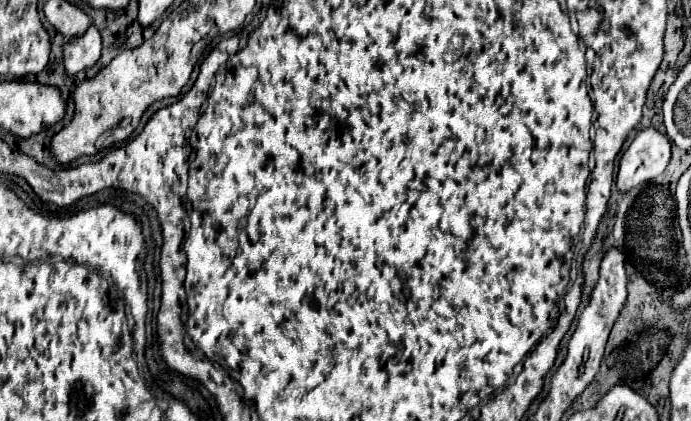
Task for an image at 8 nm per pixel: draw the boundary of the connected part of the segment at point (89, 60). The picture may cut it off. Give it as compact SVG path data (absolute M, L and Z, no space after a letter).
M90 26L82 36L72 38L62 48L64 74L74 78L78 72L92 68L100 58L100 48L102 48L102 40L94 26Z

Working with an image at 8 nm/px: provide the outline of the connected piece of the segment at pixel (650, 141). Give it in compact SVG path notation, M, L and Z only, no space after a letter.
M654 128L640 130L620 160L618 190L632 190L638 184L654 182L670 160L670 140Z

